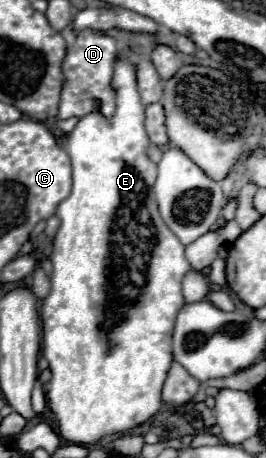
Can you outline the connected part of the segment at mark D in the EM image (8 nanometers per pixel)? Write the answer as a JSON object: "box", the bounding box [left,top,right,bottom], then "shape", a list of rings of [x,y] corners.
{"box":[58,29,120,119],"shape":[[[84,29],[76,35],[74,43],[68,45],[66,57],[62,63],[64,85],[60,91],[60,105],[58,105],[58,119],[70,117],[86,117],[88,113],[100,113],[104,117],[112,117],[116,109],[116,91],[112,89],[112,73],[114,65],[120,57],[118,43],[106,31],[98,29]]]}

